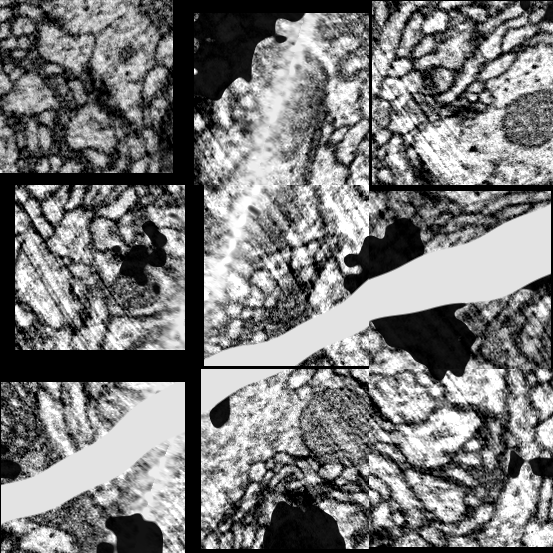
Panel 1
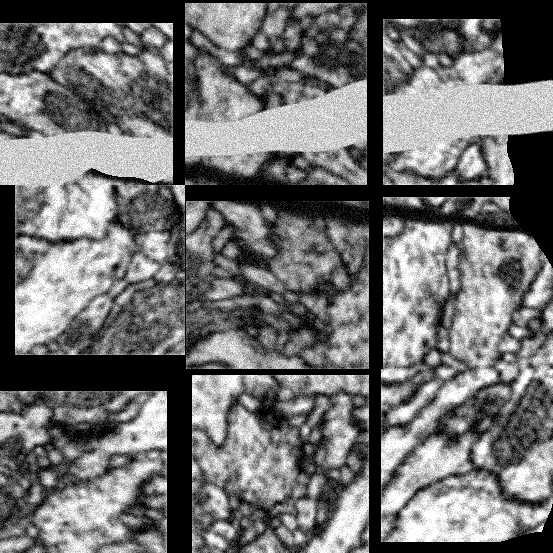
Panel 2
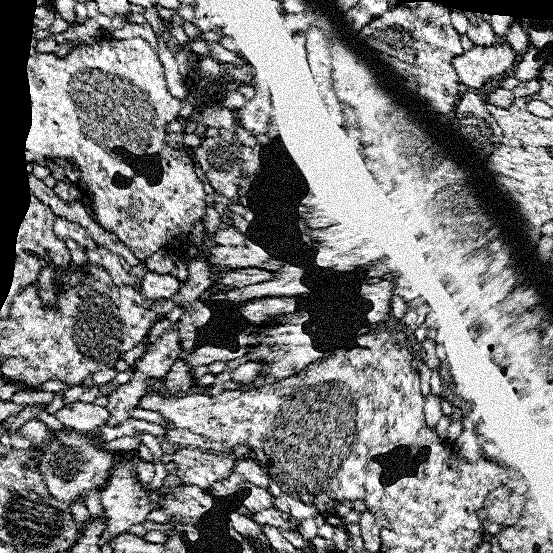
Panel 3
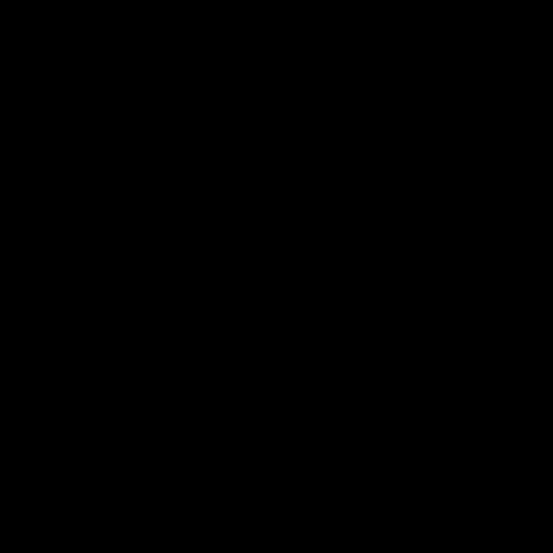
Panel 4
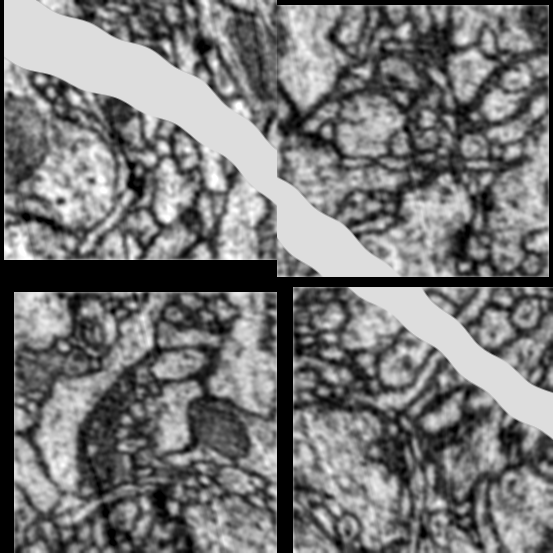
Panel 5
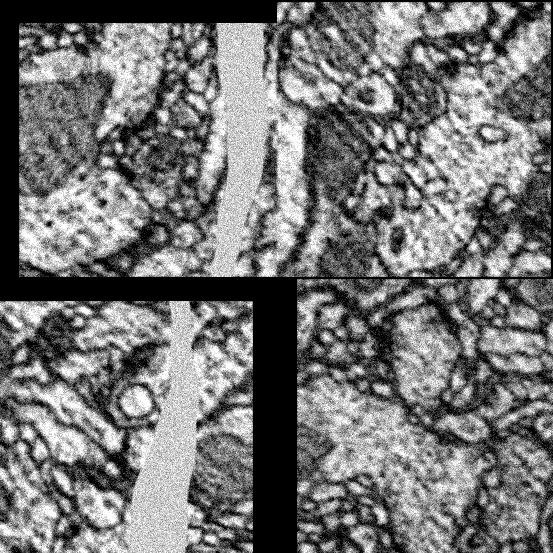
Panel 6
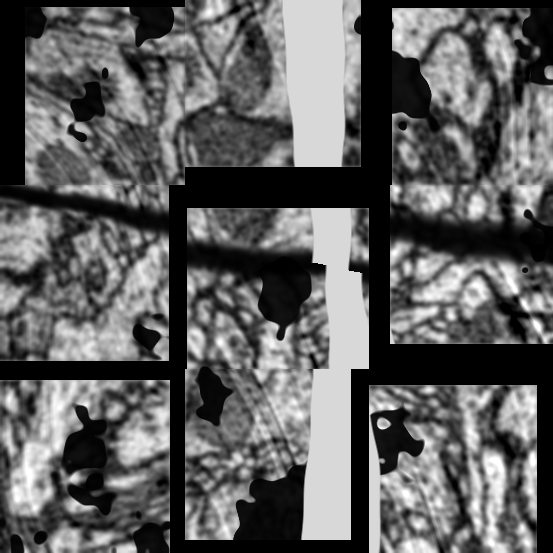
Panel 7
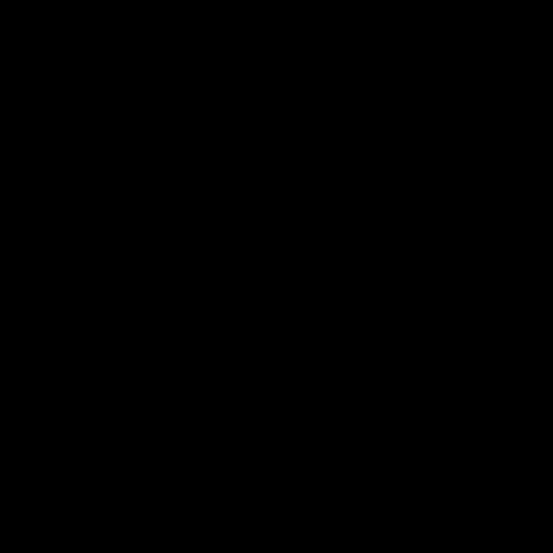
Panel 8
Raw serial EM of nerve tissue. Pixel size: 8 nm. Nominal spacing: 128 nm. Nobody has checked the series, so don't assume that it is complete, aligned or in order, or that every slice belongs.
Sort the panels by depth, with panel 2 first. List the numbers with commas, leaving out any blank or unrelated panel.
2, 5, 7, 1, 3, 6

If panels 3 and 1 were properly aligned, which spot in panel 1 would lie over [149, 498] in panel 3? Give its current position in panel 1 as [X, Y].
[490, 534]

